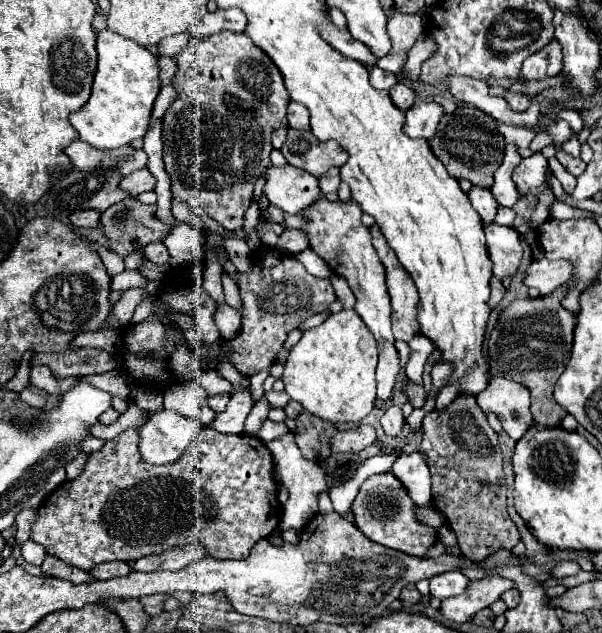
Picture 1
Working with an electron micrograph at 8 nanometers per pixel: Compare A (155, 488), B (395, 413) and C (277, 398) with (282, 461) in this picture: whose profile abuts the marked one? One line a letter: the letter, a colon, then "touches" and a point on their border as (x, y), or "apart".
A: touches (274, 463)
B: apart
C: apart

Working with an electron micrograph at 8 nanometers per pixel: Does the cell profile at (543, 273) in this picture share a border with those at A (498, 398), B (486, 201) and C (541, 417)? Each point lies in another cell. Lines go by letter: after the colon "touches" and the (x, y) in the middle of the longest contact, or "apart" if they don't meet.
A: apart
B: apart
C: touches (551, 292)

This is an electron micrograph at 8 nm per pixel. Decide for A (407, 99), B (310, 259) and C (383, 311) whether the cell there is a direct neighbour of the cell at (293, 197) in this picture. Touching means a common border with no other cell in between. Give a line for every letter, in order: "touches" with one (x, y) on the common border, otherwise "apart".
A: apart
B: apart
C: touches (311, 204)

